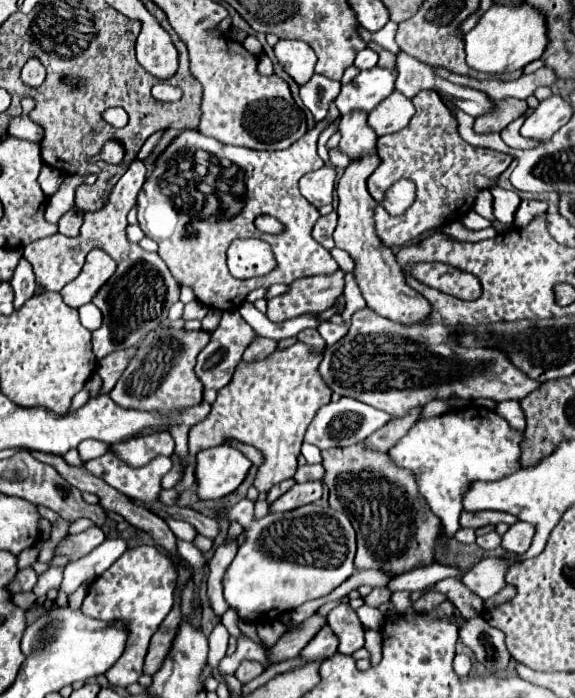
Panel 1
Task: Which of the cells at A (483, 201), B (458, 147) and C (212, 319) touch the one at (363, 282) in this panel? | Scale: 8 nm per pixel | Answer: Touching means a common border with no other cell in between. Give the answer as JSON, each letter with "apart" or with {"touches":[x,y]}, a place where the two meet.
{"A":"apart","B":{"touches":[375,205]},"C":"apart"}

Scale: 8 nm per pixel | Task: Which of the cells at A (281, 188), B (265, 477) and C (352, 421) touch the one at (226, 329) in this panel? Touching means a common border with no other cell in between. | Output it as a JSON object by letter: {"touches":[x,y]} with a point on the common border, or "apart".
{"A":{"touches":[230,310]},"B":{"touches":[232,378]},"C":"apart"}

